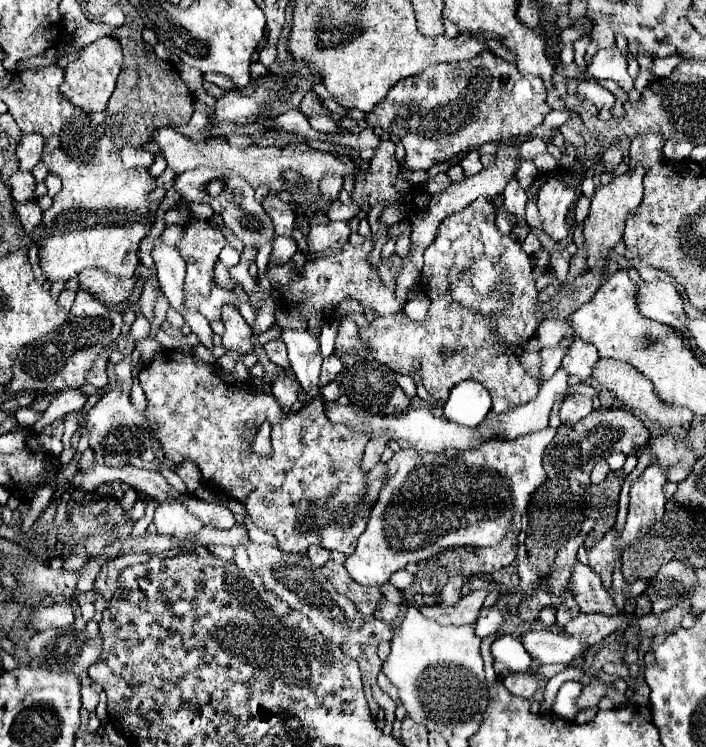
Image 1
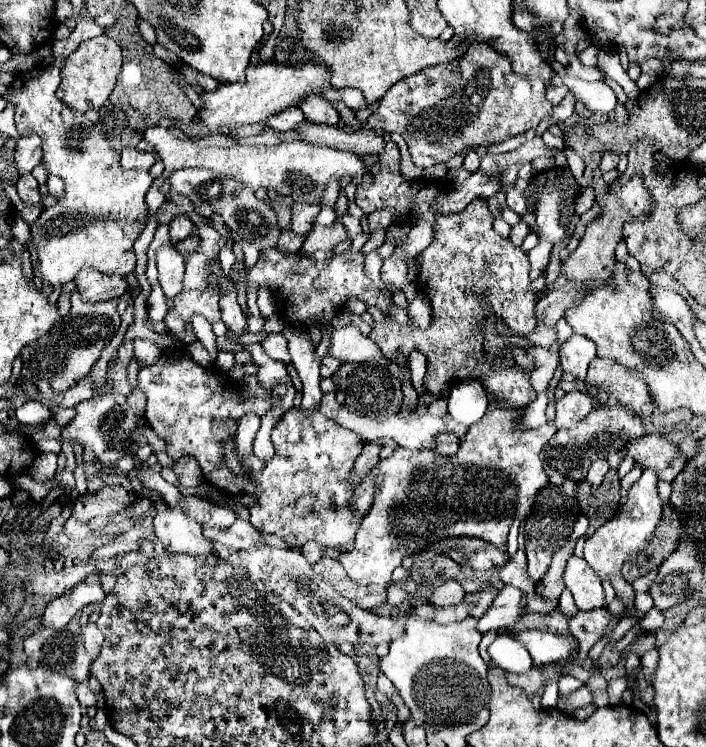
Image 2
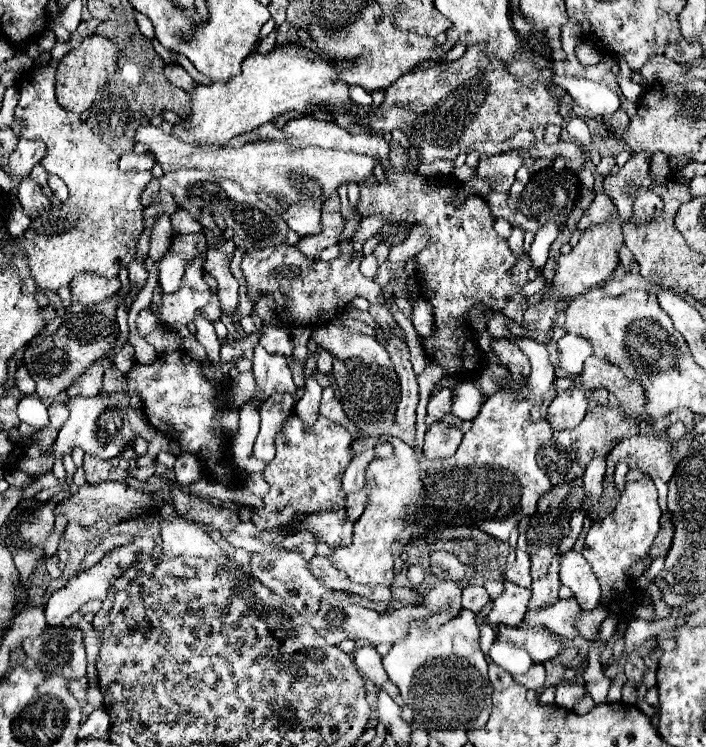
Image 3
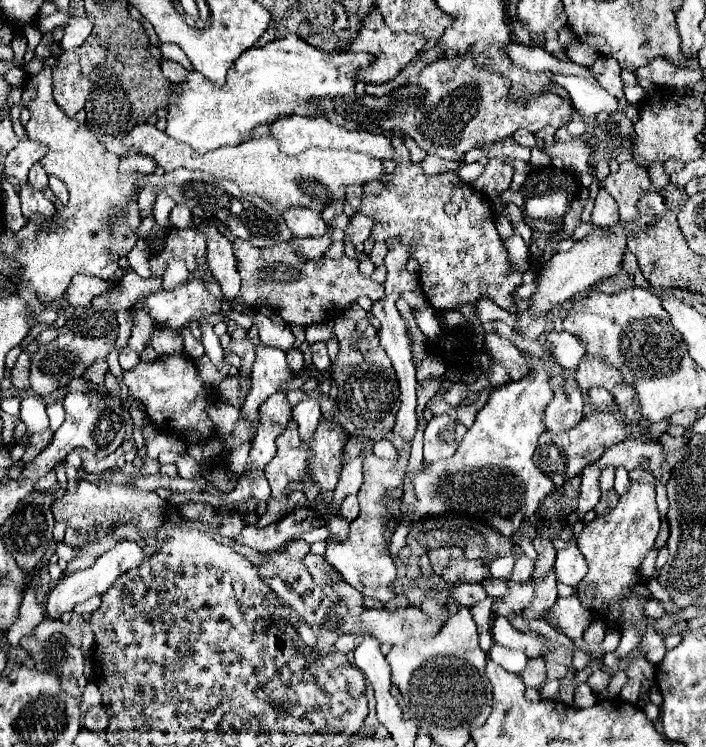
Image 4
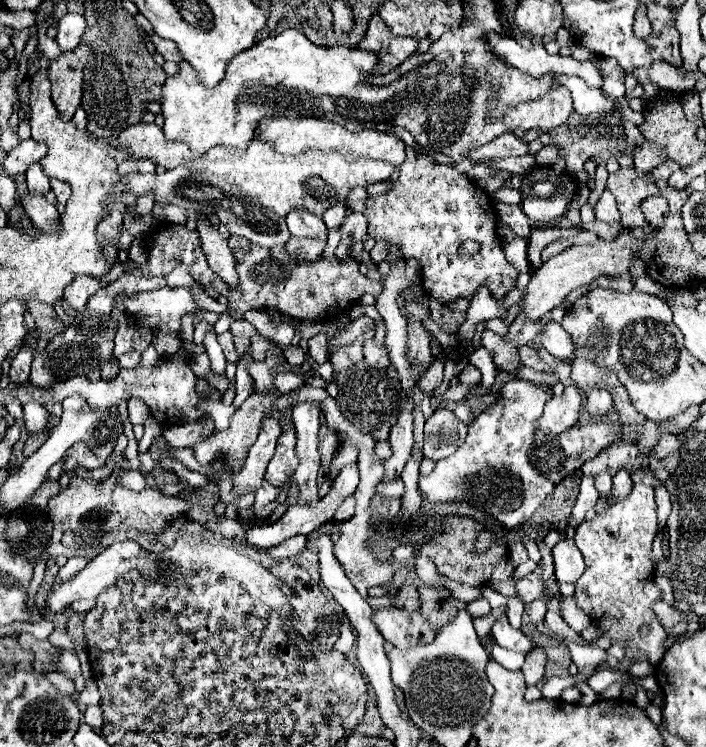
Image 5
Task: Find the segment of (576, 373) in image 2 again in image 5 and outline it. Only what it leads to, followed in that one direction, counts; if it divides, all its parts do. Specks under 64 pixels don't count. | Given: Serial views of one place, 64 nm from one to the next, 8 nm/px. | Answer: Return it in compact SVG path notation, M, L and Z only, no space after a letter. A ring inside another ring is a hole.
M550 320L542 326L542 332L540 332L540 342L542 346L552 354L556 356L558 360L570 360L572 358L572 352L576 350L576 346L572 344L572 338L564 332L564 328Z

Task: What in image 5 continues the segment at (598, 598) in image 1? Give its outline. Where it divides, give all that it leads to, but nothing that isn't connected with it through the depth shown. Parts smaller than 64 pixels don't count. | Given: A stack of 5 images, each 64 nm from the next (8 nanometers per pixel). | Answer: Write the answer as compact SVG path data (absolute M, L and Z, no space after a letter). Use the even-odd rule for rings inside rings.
M560 536L558 544L552 548L552 556L554 556L558 582L576 582L586 570L580 550L576 548L574 540L566 536Z

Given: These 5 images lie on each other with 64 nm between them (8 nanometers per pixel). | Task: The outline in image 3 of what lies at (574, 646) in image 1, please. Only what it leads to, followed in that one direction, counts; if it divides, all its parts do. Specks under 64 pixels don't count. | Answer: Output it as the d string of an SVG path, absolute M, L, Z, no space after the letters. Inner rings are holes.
M498 624L498 640L526 648L534 662L552 660L564 648L564 642L542 628L512 628Z

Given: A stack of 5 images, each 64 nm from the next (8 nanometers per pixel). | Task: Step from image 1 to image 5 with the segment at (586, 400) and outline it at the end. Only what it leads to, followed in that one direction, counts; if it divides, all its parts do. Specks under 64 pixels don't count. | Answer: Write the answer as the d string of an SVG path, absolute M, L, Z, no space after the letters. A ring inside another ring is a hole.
M566 386L560 396L552 396L542 416L536 422L536 428L550 434L560 434L578 422L578 412L582 404L582 394L576 386Z

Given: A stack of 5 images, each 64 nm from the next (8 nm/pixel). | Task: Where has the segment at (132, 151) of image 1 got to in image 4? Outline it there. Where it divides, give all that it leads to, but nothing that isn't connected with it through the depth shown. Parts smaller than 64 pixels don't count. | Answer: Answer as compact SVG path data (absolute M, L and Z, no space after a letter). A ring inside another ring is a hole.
M134 154L134 156L124 156L120 160L122 174L152 174L154 170L156 170L156 162L150 156Z

